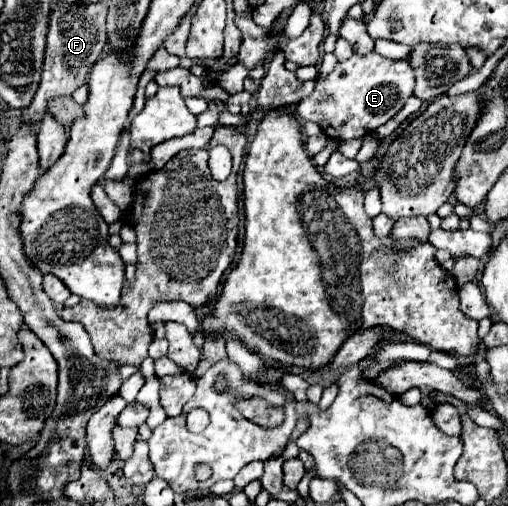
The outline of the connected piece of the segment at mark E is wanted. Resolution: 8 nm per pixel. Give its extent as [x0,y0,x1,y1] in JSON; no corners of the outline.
[297,52,415,142]

